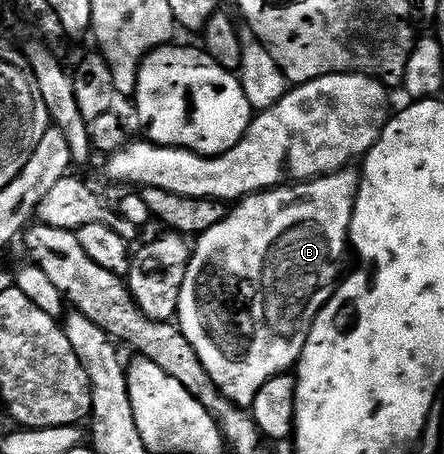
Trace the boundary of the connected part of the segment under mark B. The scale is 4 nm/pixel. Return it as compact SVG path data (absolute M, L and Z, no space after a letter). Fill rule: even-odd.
M354 170L333 172L327 176L319 176L316 180L303 180L291 182L285 186L270 189L269 192L256 192L253 196L243 196L227 211L226 217L212 230L197 237L193 241L188 270L184 274L184 286L180 290L180 302L178 303L178 315L176 323L182 329L184 338L192 342L192 350L196 350L196 358L208 370L215 386L221 390L222 396L231 401L237 408L253 409L254 396L272 378L289 373L297 365L302 356L304 346L308 342L308 334L314 325L314 319L320 314L320 310L334 297L334 289L339 283L338 267L342 264L342 255L350 244L350 223L358 197L359 173Z

